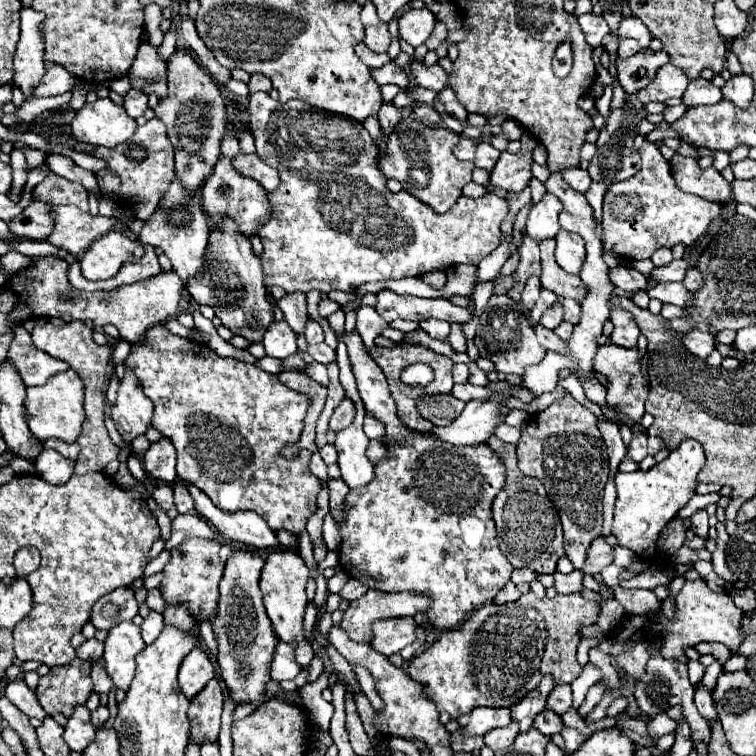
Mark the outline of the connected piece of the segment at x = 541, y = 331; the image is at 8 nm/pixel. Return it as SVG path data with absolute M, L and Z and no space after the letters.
M536 326L538 332L538 342L552 352L568 352L568 344L562 342L562 338L558 338L558 334L554 334L554 330L546 330L544 326Z

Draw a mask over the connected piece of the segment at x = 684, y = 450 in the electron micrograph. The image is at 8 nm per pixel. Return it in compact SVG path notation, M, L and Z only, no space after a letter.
M694 440L682 442L678 450L670 450L668 458L654 464L650 470L636 470L630 474L616 474L616 510L612 534L620 546L630 548L644 560L652 560L658 552L656 540L660 530L680 512L696 490L696 474L702 470L702 446Z

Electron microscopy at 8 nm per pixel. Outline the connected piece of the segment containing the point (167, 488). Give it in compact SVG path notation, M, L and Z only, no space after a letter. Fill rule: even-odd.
M160 484L160 486L156 486L156 490L152 492L152 496L154 496L154 500L158 502L160 508L164 508L164 510L170 510L170 508L172 508L174 490L172 490L170 484Z

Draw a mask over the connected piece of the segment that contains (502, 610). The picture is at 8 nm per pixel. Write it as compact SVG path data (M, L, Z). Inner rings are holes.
M526 592L512 604L486 604L480 606L466 622L456 626L454 630L444 630L434 640L434 644L424 650L420 656L414 656L408 664L408 674L426 686L426 696L436 704L440 712L448 712L454 720L462 714L472 712L478 706L514 706L520 702L538 682L542 676L554 676L556 684L572 684L582 666L576 662L576 648L580 644L578 630L586 624L594 624L600 614L600 604L594 600L584 600L578 592L556 598L542 598L538 600L534 592Z

